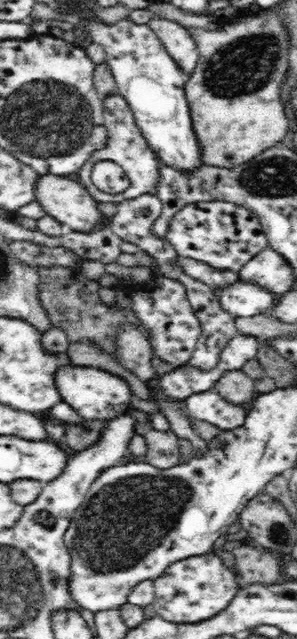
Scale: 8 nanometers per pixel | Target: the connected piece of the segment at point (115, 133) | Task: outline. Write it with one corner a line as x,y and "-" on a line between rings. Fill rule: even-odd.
118,93
102,97
104,128
107,129
108,145
102,150
96,150
91,157
83,163
82,169
75,177
92,194
92,197
99,202
120,203
122,201
136,199
142,195
156,196
157,183
157,154
148,145
146,138
137,127
134,114
131,112
127,101
-
97,161
114,161
126,172
129,186
126,191
112,195
100,191
91,180
91,169

